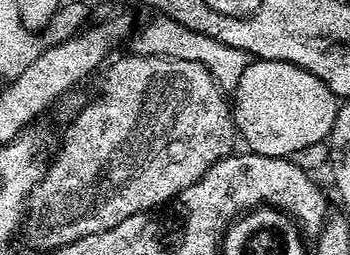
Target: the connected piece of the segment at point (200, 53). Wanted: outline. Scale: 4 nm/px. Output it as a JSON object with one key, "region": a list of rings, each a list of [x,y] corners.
{"region":[[[155,16],[152,22],[147,22],[143,27],[134,31],[129,46],[136,55],[148,54],[161,58],[176,58],[201,64],[210,72],[216,82],[224,91],[234,91],[237,80],[241,80],[241,72],[253,61],[252,55],[245,53],[241,48],[229,48],[229,44],[221,44],[221,40],[213,40],[201,32],[193,32],[185,28],[185,24],[174,22],[166,16]]]}

